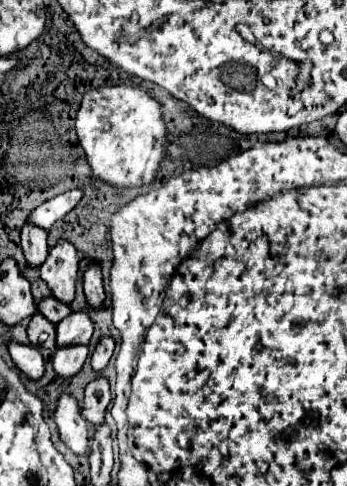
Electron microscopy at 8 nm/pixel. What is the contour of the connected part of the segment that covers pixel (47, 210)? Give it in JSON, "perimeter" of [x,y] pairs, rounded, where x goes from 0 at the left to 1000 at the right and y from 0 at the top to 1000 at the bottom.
{"perimeter":[[[205,389],[193,397],[176,397],[141,414],[130,414],[124,422],[112,422],[95,442],[84,447],[84,459],[101,459],[107,467],[124,467],[130,475],[153,467],[159,455],[182,451],[233,409],[239,393],[233,389]]]}

